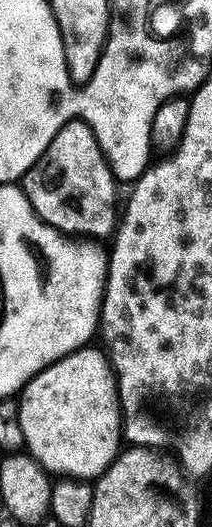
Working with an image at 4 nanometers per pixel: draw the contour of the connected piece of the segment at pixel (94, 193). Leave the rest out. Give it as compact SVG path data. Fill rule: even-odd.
M72 119L60 129L57 137L53 137L43 156L21 180L23 195L43 222L68 237L92 235L103 239L116 230L115 175L103 151L104 144L97 141L93 129L82 119Z

